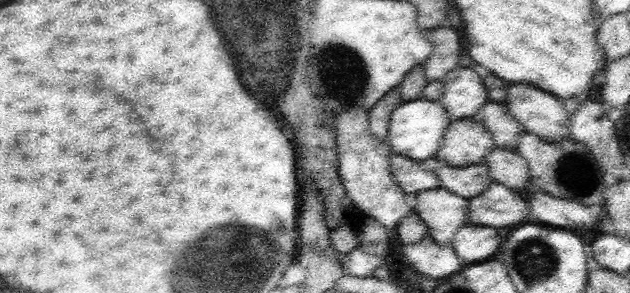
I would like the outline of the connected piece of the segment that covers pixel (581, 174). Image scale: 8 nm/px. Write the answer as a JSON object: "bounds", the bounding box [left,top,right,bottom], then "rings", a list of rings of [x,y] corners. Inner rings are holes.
{"bounds":[514,134,610,208],"rings":[[[522,134],[514,152],[520,152],[530,166],[530,190],[552,194],[556,198],[576,200],[580,204],[600,204],[604,208],[606,190],[610,178],[602,172],[600,162],[594,158],[586,144],[574,142],[572,138],[562,142],[546,142],[536,134]]]}

